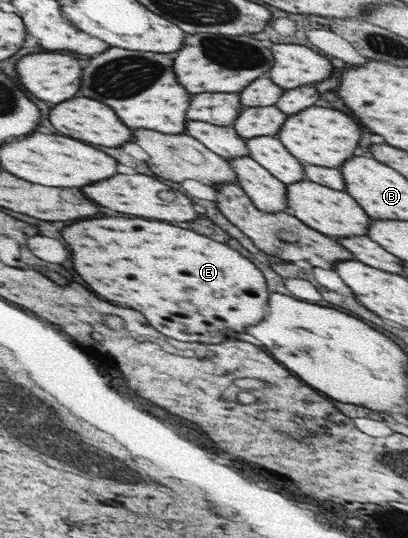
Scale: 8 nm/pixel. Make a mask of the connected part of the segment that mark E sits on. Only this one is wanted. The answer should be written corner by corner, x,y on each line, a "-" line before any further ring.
137,217
79,221
65,227
61,235
71,245
75,271
91,291
107,301
119,303
119,307
141,311
167,337
185,341
179,325
173,327
173,321
169,321
175,311
179,317
185,311
221,311
211,323
217,321
217,327
223,329
237,325
251,327
267,313
270,295
261,271
227,244
213,241
209,236

